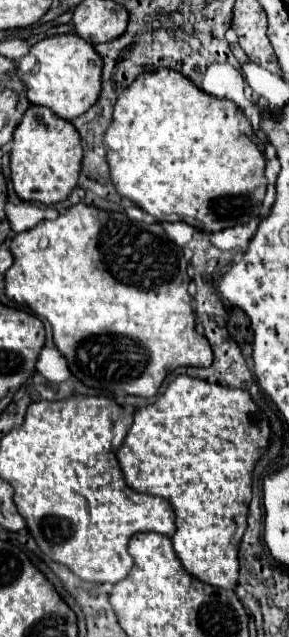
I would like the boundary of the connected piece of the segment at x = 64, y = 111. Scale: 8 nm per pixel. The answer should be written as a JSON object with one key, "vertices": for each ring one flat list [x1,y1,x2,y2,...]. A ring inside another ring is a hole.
{"vertices":[[63,34,31,46,31,52,19,60,17,74,27,84,27,98,31,104,49,106,57,116,73,120,97,102,97,94,101,92,101,66,101,56,93,44,77,38,77,34]]}

